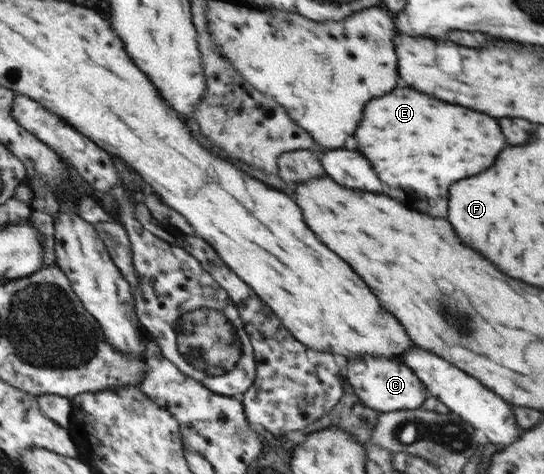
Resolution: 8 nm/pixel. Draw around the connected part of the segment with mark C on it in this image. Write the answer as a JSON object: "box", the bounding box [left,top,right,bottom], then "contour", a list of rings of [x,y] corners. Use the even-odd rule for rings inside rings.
{"box":[347,357,431,413],"contour":[[[361,357],[359,361],[349,361],[347,365],[349,385],[355,389],[354,393],[363,401],[363,404],[383,413],[422,409],[428,397],[431,396],[430,392],[414,370],[407,367],[407,364],[403,365],[401,361],[401,359],[389,361],[389,359],[375,359],[375,357]]]}

